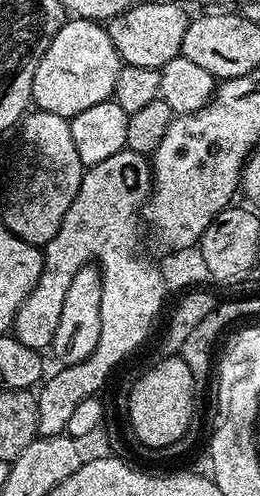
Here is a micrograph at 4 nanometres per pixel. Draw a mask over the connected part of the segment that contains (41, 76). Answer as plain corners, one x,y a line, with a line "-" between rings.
67,19
56,38
52,38
44,58
40,58
40,66
36,66
30,95
33,107
40,112
67,118
80,114
80,110
88,110
88,106
96,106
96,102
113,97
116,78
123,66
116,46
112,46
109,31
101,23

